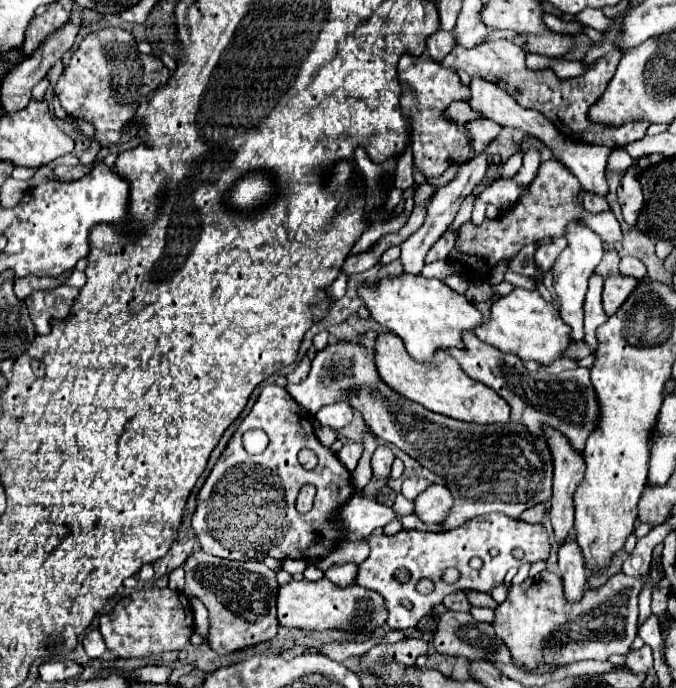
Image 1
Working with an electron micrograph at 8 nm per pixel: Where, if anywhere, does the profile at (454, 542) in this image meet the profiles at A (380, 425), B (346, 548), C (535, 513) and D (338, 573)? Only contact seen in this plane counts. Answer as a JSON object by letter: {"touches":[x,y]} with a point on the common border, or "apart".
{"A":{"touches":[481,515]},"B":{"touches":[368,554]},"C":{"touches":[529,522]},"D":{"touches":[355,575]}}

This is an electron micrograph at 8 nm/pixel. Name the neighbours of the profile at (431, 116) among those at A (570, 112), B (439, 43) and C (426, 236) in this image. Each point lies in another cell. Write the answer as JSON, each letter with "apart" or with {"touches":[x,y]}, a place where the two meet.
{"A":{"touches":[447,68]},"B":{"touches":[432,58]},"C":{"touches":[469,160]}}

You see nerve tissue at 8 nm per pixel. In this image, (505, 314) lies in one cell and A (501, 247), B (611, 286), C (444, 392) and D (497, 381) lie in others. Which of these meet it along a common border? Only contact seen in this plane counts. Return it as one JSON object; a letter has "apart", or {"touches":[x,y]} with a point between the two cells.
{"A":"apart","B":"apart","C":"apart","D":{"touches":[497,348]}}

